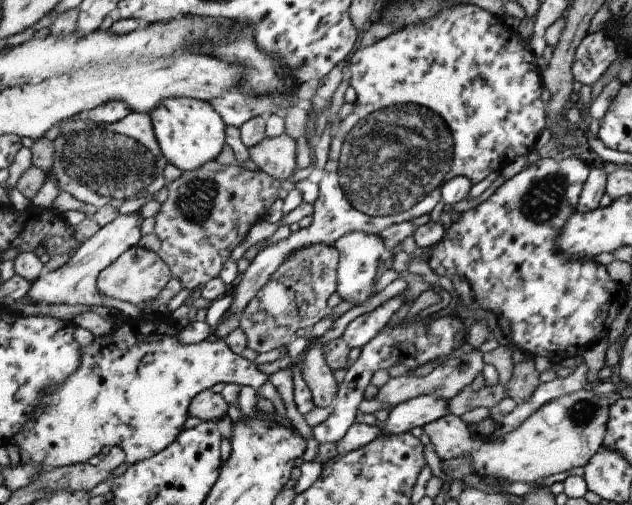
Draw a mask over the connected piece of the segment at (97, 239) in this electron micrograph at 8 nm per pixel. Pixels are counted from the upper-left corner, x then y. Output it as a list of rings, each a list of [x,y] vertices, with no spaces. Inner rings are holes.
[[[137,212],[119,215],[109,224],[101,227],[101,230],[94,234],[89,240],[83,242],[81,250],[75,256],[54,271],[45,271],[33,284],[32,289],[26,294],[26,298],[31,303],[36,304],[83,304],[83,306],[93,306],[98,304],[108,306],[124,312],[126,316],[141,316],[144,311],[141,307],[126,303],[125,301],[110,300],[103,302],[101,300],[100,289],[98,288],[98,278],[101,271],[113,264],[125,251],[136,247],[144,232],[142,225],[145,218]]]

